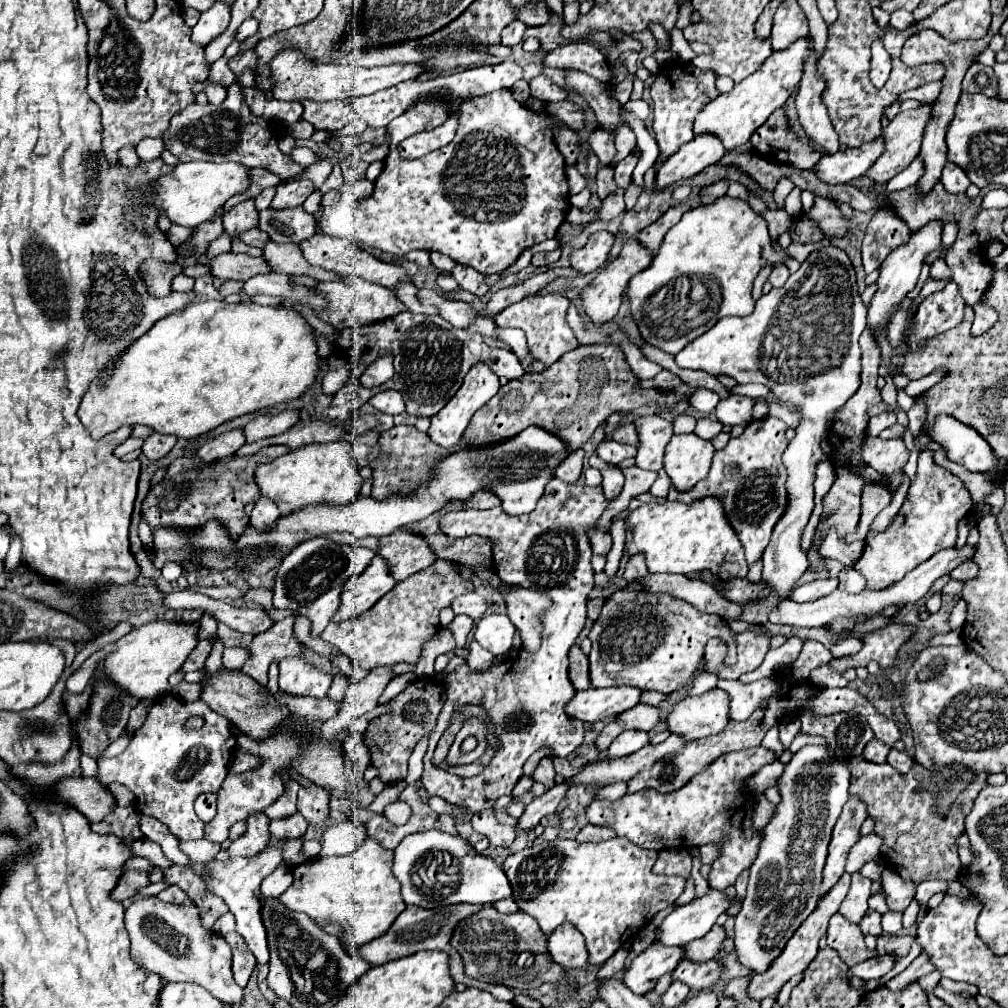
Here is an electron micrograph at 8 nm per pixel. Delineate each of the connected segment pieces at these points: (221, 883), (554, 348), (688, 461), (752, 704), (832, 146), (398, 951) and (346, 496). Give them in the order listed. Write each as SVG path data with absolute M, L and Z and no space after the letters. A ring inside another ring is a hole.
M266 848L260 856L254 858L232 858L230 862L218 862L214 860L208 870L212 874L212 882L210 882L210 892L214 892L216 896L220 896L230 912L236 916L236 932L246 940L250 952L256 956L258 964L268 964L268 944L266 944L266 930L262 924L262 916L260 916L260 882L272 874L282 862L282 852L278 848Z
M550 292L544 296L528 296L522 298L520 302L504 308L502 312L496 314L496 324L500 328L522 328L528 338L528 350L530 354L540 360L542 364L550 366L554 364L562 354L578 348L578 340L574 332L566 326L564 316L568 310L570 300L562 292Z
M676 434L664 454L664 468L678 490L692 488L698 480L708 476L714 446L710 440L692 434Z
M774 676L750 684L744 684L740 680L718 680L716 686L730 694L730 708L734 720L748 720L752 712L760 706L760 702L766 702L778 690L778 682Z
M812 54L804 64L804 80L800 82L800 90L796 96L796 110L806 136L814 144L822 146L826 154L834 154L838 150L838 136L830 124L826 106L820 100L824 82L816 78L816 66L814 66L816 58L818 56Z
M456 904L456 906L444 906L444 908L432 908L432 910L408 906L408 908L396 918L396 922L392 924L392 928L390 928L384 936L380 936L380 938L368 942L366 946L362 946L362 948L358 948L358 950L352 950L352 954L356 954L358 958L368 960L370 966L380 966L380 964L386 964L386 962L390 962L390 960L396 960L396 958L402 958L402 956L410 956L410 954L414 954L414 952L418 952L418 950L444 950L444 952L450 954L450 960L452 960L452 978L454 978L455 983L462 983L466 984L467 987L486 990L497 1000L512 1002L515 994L508 987L480 982L467 977L460 954L454 949L454 946L450 944L452 930L458 926L458 922L462 922L464 918L476 914L476 912L482 910L482 908L486 908L486 906Z
M338 440L328 444L306 444L294 448L292 452L276 458L268 466L260 466L256 470L256 482L262 496L274 500L282 514L290 514L314 502L348 504L350 500L360 496L364 478L360 476L360 470L352 458L352 444L346 440Z

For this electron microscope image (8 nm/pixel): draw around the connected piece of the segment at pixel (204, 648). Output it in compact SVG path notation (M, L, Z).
M200 639L197 647L188 656L179 671L186 674L191 671L202 670L205 667L212 646L212 640Z

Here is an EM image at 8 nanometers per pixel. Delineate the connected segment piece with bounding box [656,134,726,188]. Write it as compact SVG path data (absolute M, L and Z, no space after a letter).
M696 134L662 164L656 174L656 184L658 188L666 188L678 180L690 178L706 166L720 162L724 154L726 150L724 146L720 146L720 138L712 134Z

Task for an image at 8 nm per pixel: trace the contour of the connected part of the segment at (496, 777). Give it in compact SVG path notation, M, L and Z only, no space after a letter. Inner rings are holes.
M558 478L548 482L544 496L540 498L534 512L524 516L508 516L504 510L461 510L449 512L440 518L440 528L444 534L463 538L470 534L480 534L492 538L494 542L494 568L504 582L520 584L530 590L544 592L552 598L552 608L544 614L544 634L542 646L536 654L520 652L518 658L508 658L500 666L476 672L468 664L456 668L446 676L444 686L448 700L438 716L438 724L430 734L428 752L424 756L424 776L422 784L430 796L440 796L446 802L460 804L472 812L482 812L492 808L492 804L504 796L512 794L512 788L522 778L524 762L540 748L552 748L556 756L568 756L584 740L584 726L580 720L568 718L564 706L576 696L576 688L568 678L568 650L574 646L578 634L586 622L586 602L594 588L594 570L590 564L592 548L588 542L588 532L596 528L608 502L604 498L602 486L596 488L566 488ZM460 704L480 704L490 714L496 734L500 736L502 750L482 774L474 778L460 780L436 780L436 770L432 770L432 754L442 732L450 724L450 714Z

